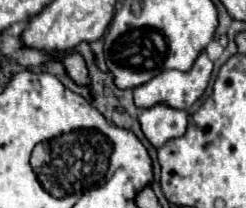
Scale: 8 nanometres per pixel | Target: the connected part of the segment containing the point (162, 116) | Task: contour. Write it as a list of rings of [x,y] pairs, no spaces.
[[[162,104],[142,110],[138,120],[140,120],[140,128],[142,128],[144,136],[148,138],[148,142],[154,148],[160,148],[168,140],[182,136],[186,132],[186,124],[188,124],[186,112],[174,110],[174,108],[162,106]]]

